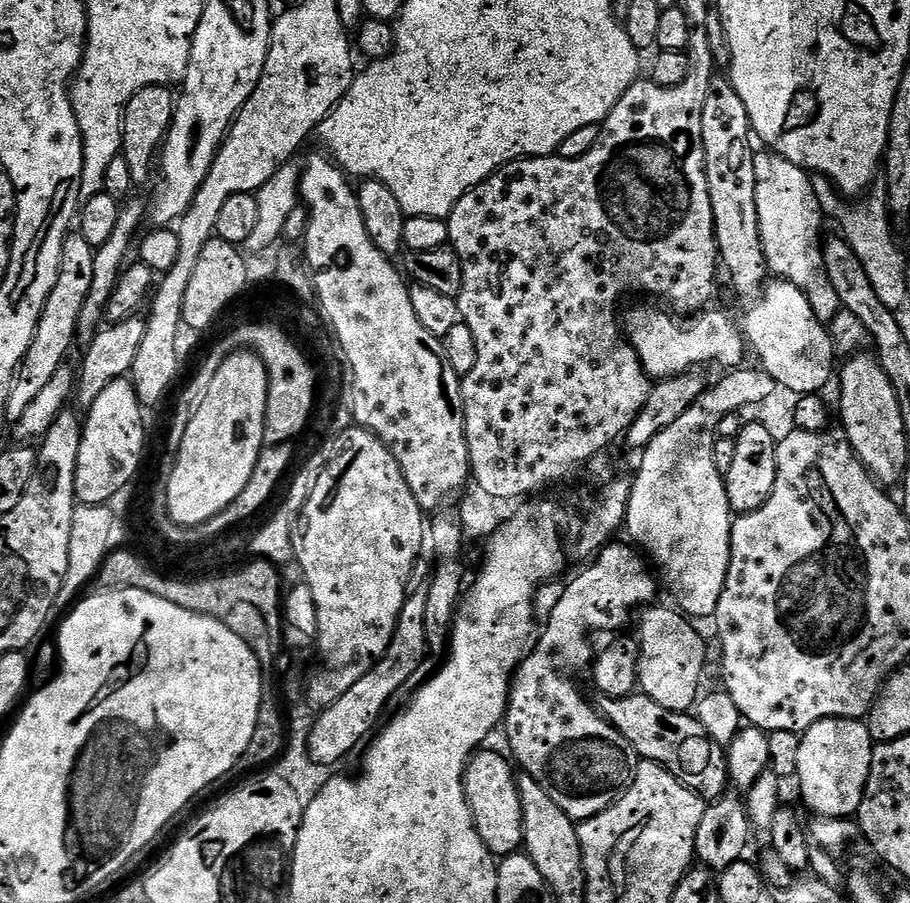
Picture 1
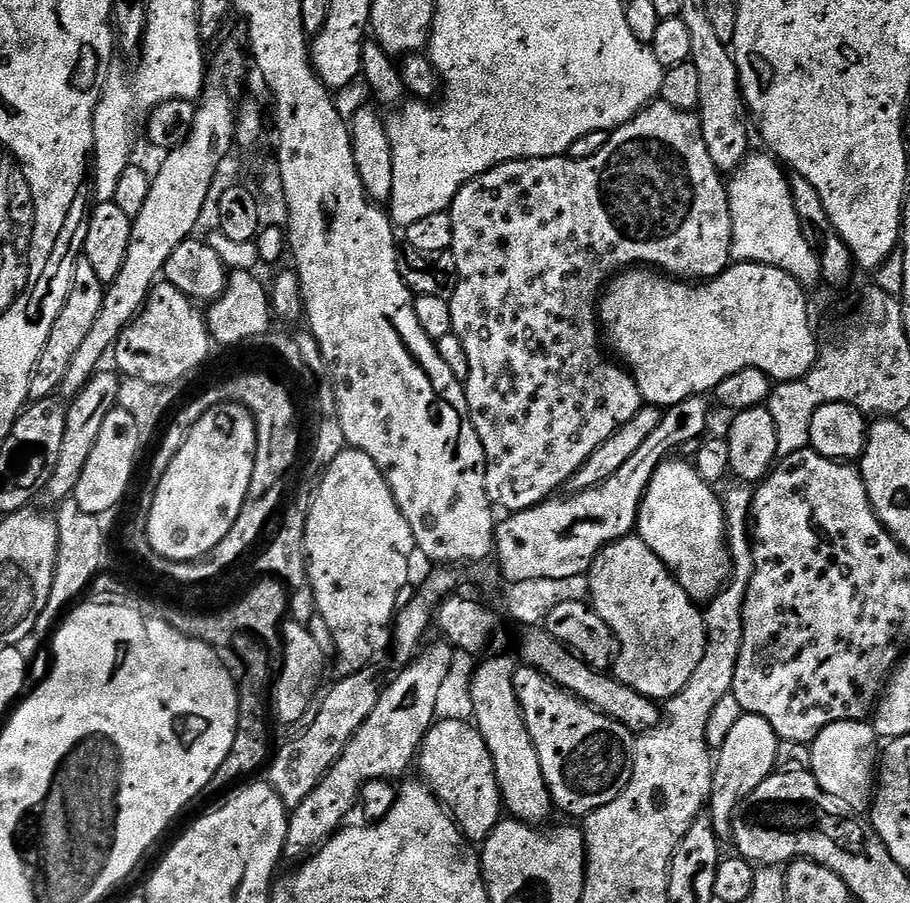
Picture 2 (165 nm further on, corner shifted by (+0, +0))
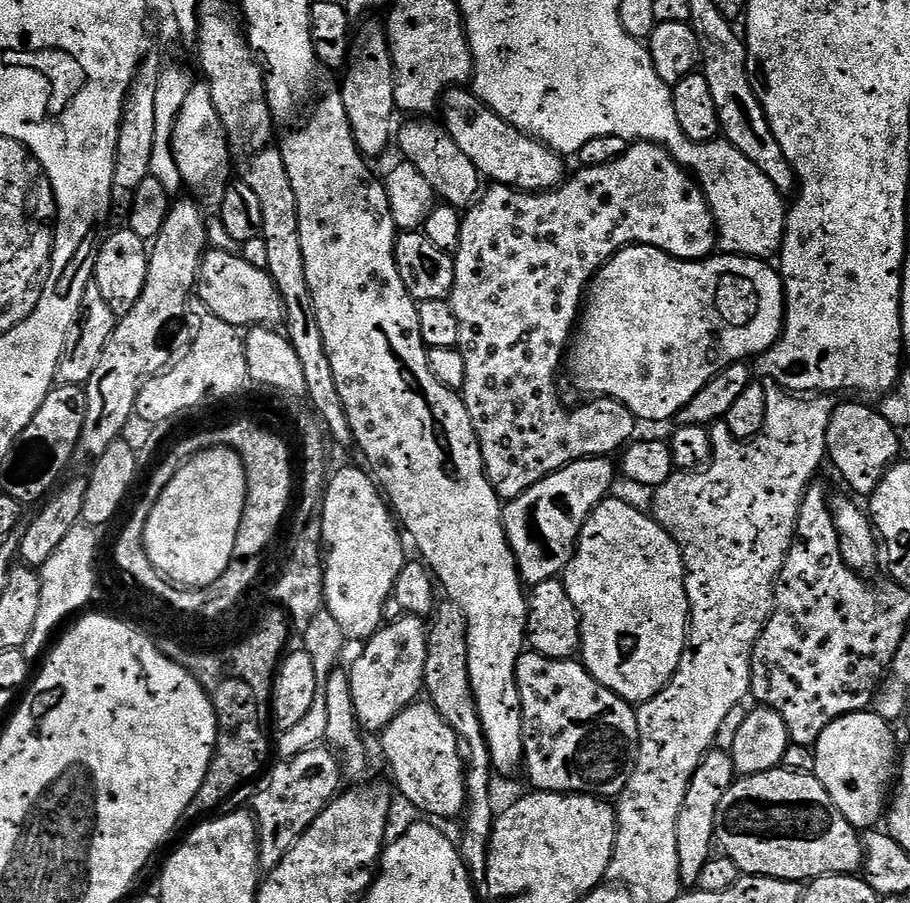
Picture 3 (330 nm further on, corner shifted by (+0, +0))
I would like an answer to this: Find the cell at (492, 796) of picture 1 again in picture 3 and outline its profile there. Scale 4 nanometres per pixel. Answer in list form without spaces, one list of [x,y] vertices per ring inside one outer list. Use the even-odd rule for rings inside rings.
[[[428,702],[412,704],[404,712],[390,722],[390,726],[382,733],[384,739],[384,756],[392,767],[392,776],[396,779],[395,787],[420,812],[429,812],[432,816],[459,817],[465,811],[468,802],[468,777],[466,760],[462,755],[462,741],[440,716],[438,709]]]

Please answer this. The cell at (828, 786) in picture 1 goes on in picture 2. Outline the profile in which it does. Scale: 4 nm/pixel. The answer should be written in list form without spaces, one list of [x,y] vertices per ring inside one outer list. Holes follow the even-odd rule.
[[[843,720],[842,722],[834,722],[833,724],[827,724],[822,731],[818,734],[818,738],[813,740],[811,745],[812,750],[812,777],[818,782],[818,786],[822,790],[826,790],[826,794],[834,794],[834,798],[842,798],[842,802],[846,802],[846,806],[855,808],[857,810],[864,810],[871,805],[874,799],[874,781],[878,776],[878,737],[871,723],[864,720]]]

